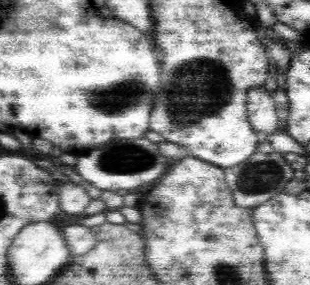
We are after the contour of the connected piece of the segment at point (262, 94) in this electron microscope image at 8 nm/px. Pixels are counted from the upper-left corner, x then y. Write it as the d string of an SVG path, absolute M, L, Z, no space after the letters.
M250 88L247 96L248 121L261 136L278 130L278 117L273 96L265 88Z

